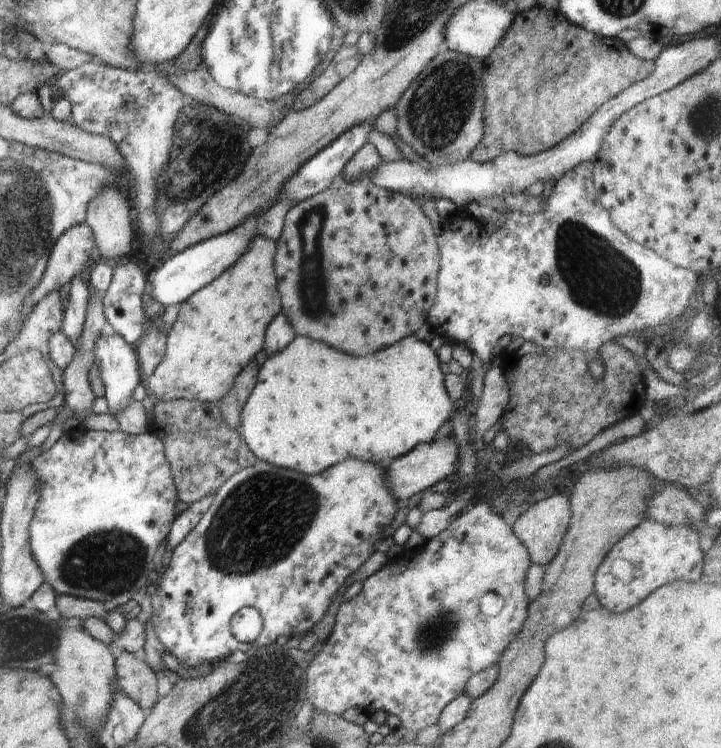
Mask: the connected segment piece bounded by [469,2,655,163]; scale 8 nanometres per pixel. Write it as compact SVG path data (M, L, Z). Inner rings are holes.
M532 2L526 11L518 10L515 13L500 44L483 61L486 70L480 80L484 86L484 136L478 147L472 150L469 159L486 163L507 152L535 155L556 146L574 134L604 102L616 98L634 82L650 78L654 74L654 63L653 60L644 60L630 54L626 43L617 37L592 34L572 24L562 16L562 12L546 10Z

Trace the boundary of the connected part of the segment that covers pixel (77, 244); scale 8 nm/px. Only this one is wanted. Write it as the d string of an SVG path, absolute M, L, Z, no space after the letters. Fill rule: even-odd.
M84 222L78 224L78 226L72 226L72 228L66 230L66 232L56 240L56 244L54 244L54 248L51 250L51 254L47 260L44 276L40 278L40 282L34 286L34 290L24 298L24 302L22 302L22 306L20 306L20 326L18 326L18 332L22 330L26 318L32 314L32 310L38 306L40 300L44 300L50 292L59 292L65 284L68 284L78 272L81 272L85 268L88 259L95 257L96 240L93 239L94 234L92 234L92 230L90 230Z

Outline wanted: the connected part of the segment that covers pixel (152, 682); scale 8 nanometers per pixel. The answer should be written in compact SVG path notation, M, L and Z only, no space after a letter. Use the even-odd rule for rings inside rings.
M123 651L115 658L117 683L140 708L149 710L158 696L157 674L144 660L136 658L132 652Z

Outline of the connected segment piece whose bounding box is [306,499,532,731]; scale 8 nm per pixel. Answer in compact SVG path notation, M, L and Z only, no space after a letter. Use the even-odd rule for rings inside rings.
M478 500L472 508L461 512L444 532L440 532L436 538L427 541L424 546L416 551L404 551L402 557L394 562L387 562L370 577L363 580L362 590L351 600L343 600L335 616L335 624L328 641L323 644L322 650L312 658L312 662L306 668L307 699L314 710L328 712L340 716L348 708L361 708L362 710L382 710L386 714L394 714L402 722L403 731L424 730L439 720L442 709L454 698L465 693L466 682L472 674L480 674L482 670L488 670L492 664L497 664L504 650L516 640L520 634L524 622L528 620L528 605L525 590L526 571L531 565L530 556L526 546L518 540L511 526L508 526L499 514L496 514L490 504L485 500ZM488 593L502 596L502 610L495 616L488 616L480 611L480 598Z

